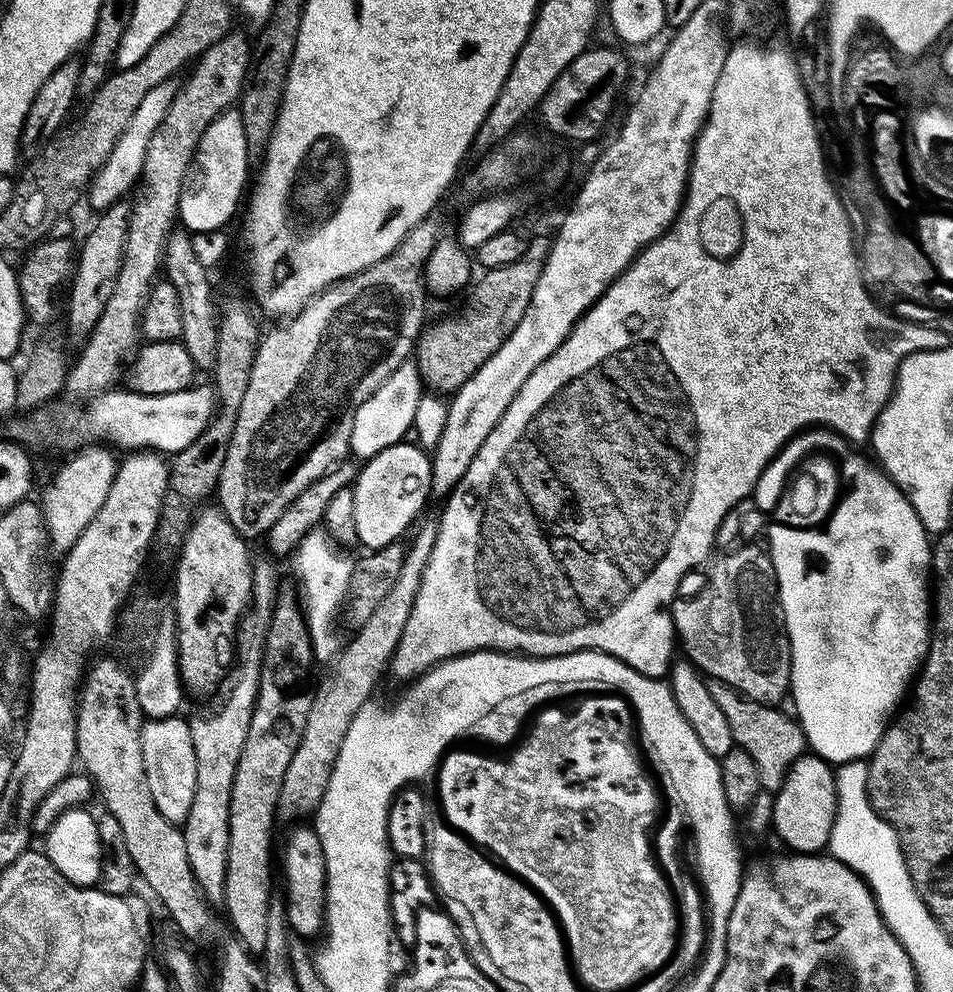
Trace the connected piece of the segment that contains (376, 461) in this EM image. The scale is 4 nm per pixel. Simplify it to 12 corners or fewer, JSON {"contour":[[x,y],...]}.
{"contour":[[395,444],[352,488],[357,541],[385,548],[432,496],[432,461]]}

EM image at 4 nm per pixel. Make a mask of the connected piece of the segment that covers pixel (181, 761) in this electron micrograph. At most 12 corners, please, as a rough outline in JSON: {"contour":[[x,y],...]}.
{"contour":[[183,715],[145,719],[142,763],[154,806],[183,825],[196,759]]}

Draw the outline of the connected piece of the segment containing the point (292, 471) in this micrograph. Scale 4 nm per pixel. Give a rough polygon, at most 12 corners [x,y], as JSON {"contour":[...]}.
{"contour":[[429,218],[263,333],[215,499],[239,536],[350,456],[426,327]]}

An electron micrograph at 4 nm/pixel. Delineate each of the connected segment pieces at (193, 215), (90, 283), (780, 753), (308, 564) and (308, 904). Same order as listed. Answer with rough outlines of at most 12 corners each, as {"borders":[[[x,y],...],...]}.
{"borders":[[[206,126],[180,195],[192,234],[221,231],[249,183],[246,130]],[[129,205],[103,209],[74,264],[66,328],[94,330],[122,270]],[[709,679],[736,747],[774,794],[805,755],[804,729],[779,707]],[[322,528],[292,556],[315,661],[335,659],[334,626],[355,559]],[[315,827],[284,840],[282,899],[297,937],[321,935],[326,854]]]}

